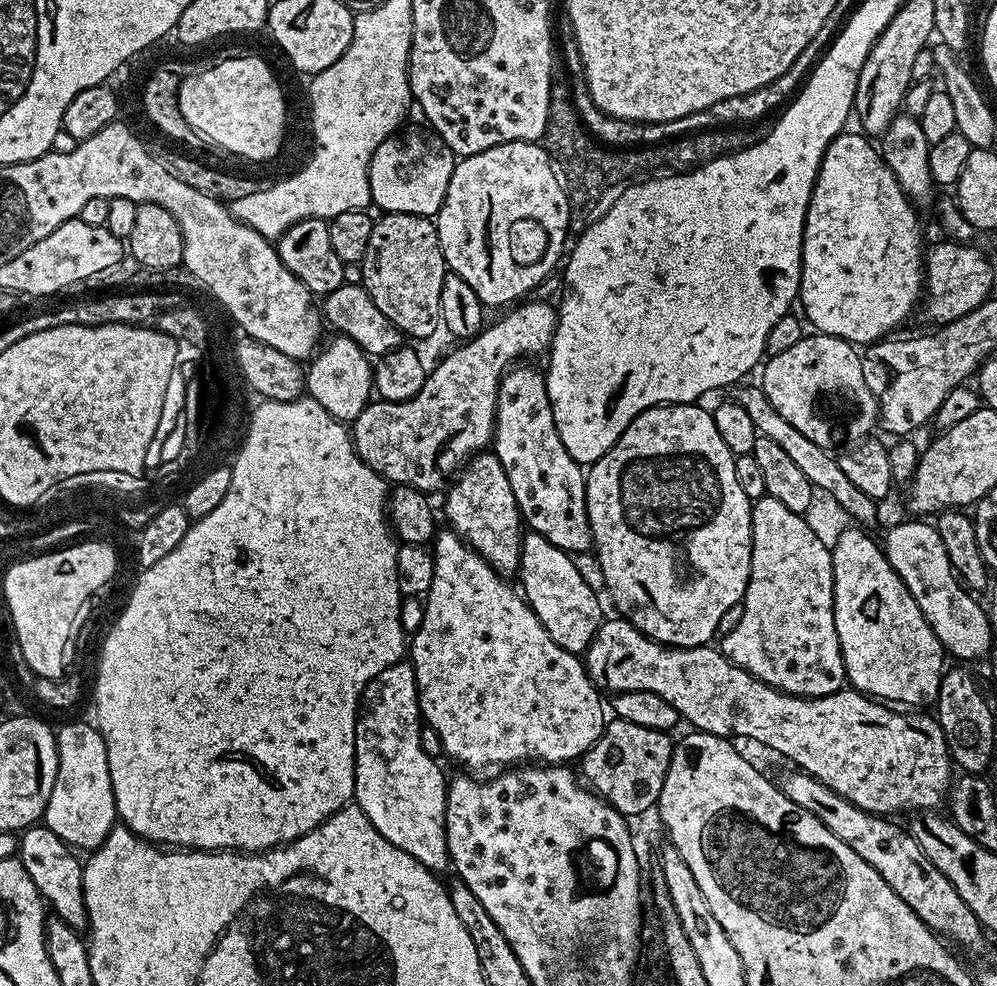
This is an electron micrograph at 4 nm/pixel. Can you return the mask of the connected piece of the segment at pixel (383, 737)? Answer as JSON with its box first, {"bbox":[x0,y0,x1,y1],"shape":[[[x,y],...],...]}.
{"bbox":[352,662,450,874],"shape":[[[401,662],[386,666],[382,674],[375,676],[364,688],[356,718],[356,765],[352,775],[352,790],[355,807],[360,808],[366,818],[394,846],[406,850],[422,866],[434,874],[450,864],[447,846],[447,830],[444,827],[449,781],[439,768],[437,757],[426,754],[422,748],[420,730],[422,717],[416,675],[411,663]]]}

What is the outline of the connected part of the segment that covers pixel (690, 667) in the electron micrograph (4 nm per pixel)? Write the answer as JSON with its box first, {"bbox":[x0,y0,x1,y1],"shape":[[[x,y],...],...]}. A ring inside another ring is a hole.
{"bbox":[586,618,954,816],"shape":[[[623,618],[615,619],[605,619],[601,623],[600,629],[596,631],[596,636],[592,639],[592,645],[588,647],[586,653],[588,675],[591,676],[593,684],[605,693],[615,694],[618,692],[629,692],[630,690],[650,690],[650,694],[658,694],[662,698],[666,698],[666,702],[670,702],[670,706],[674,706],[674,710],[679,712],[685,721],[689,720],[692,723],[691,727],[695,731],[709,732],[715,736],[725,738],[745,736],[746,739],[753,740],[754,743],[761,744],[762,747],[769,748],[770,751],[777,752],[778,755],[785,756],[788,760],[793,760],[796,763],[793,765],[799,771],[818,778],[818,782],[830,786],[830,790],[834,790],[842,798],[846,798],[854,806],[858,806],[862,810],[872,812],[875,816],[896,814],[892,812],[908,812],[907,814],[912,814],[917,810],[936,810],[941,807],[942,801],[945,799],[946,793],[954,779],[954,765],[952,757],[948,754],[948,743],[944,737],[944,731],[942,730],[942,726],[937,722],[935,715],[928,713],[927,716],[924,713],[927,711],[924,710],[901,710],[899,707],[889,706],[887,703],[864,695],[863,692],[857,692],[851,686],[845,686],[840,691],[829,696],[814,696],[811,698],[792,696],[789,692],[779,692],[779,690],[772,688],[766,682],[754,678],[746,670],[738,667],[737,664],[733,664],[720,651],[719,647],[669,648],[667,644],[659,644],[657,640],[651,640],[650,637],[641,634],[630,621]]]}

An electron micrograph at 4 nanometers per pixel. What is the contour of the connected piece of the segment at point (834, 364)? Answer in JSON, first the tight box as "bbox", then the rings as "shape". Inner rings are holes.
{"bbox":[762,334,878,450],"shape":[[[808,334],[790,350],[768,356],[763,365],[762,387],[774,410],[794,430],[802,430],[810,442],[829,450],[835,449],[835,444],[847,445],[871,437],[872,427],[878,424],[878,396],[864,377],[865,361],[856,352],[853,345],[837,336]]]}

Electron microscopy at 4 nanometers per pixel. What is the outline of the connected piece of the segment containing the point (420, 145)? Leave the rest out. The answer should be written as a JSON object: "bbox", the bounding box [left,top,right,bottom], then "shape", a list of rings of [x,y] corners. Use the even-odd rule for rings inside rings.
{"bbox":[368,131,458,217],"shape":[[[404,131],[387,136],[372,152],[372,161],[368,164],[372,204],[380,207],[379,211],[384,214],[405,212],[435,217],[444,204],[452,171],[458,163],[457,157],[453,156],[446,142],[442,142],[442,138],[431,131]]]}

